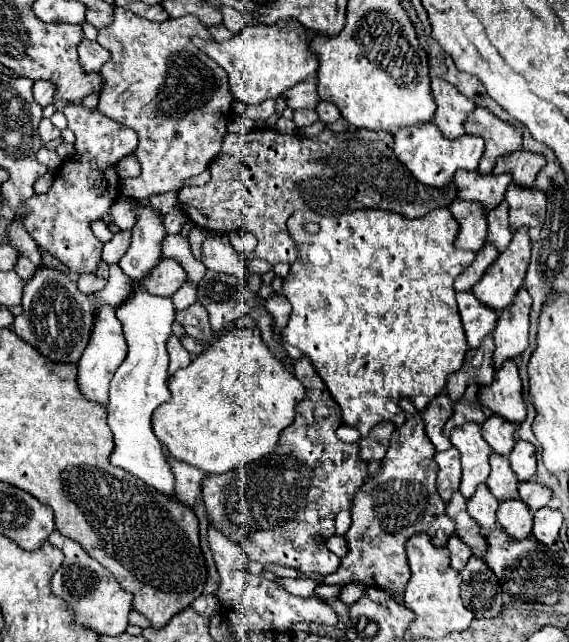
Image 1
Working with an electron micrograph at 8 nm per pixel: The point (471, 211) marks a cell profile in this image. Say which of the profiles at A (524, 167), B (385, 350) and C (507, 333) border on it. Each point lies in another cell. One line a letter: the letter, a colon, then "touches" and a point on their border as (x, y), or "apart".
A: apart
B: touches (458, 232)
C: apart

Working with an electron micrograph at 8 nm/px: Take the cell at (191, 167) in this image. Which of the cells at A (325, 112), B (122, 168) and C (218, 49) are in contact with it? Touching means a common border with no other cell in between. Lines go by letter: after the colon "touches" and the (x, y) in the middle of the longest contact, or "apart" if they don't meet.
A: apart
B: touches (140, 166)
C: touches (213, 61)

